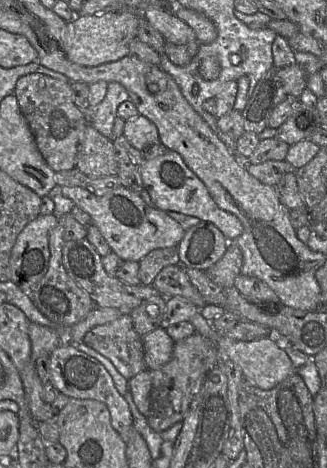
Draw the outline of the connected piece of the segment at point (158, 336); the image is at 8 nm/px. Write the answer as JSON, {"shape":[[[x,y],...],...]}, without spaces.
{"shape":[[[161,326],[143,335],[142,341],[146,369],[159,369],[171,359],[175,341]]]}

